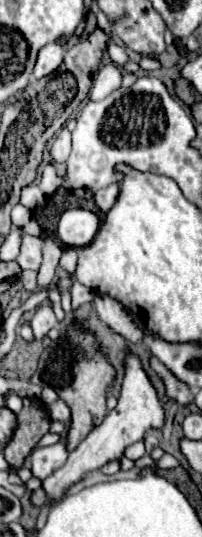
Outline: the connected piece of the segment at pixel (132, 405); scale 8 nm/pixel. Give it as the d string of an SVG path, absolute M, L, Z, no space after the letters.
M126 353L124 357L124 381L122 391L118 397L118 405L108 411L104 421L90 431L90 435L68 455L68 461L56 469L50 477L44 479L42 489L46 491L46 497L50 503L58 503L64 493L76 485L84 475L100 471L110 461L120 461L124 455L124 449L136 441L144 439L144 433L150 429L162 429L164 427L164 407L158 397L158 391L154 389L148 373L142 369L142 361L134 353Z

